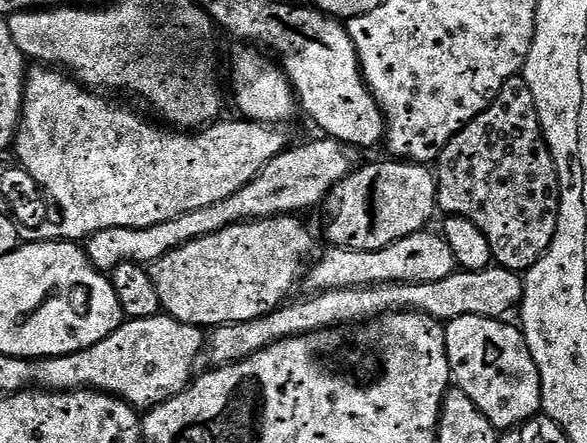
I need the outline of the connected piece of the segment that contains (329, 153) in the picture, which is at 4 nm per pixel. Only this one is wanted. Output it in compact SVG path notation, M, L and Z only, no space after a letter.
M319 139L323 141L311 141L308 145L303 145L300 149L288 147L283 153L271 160L258 175L237 193L231 195L221 203L213 207L203 207L201 211L190 212L189 215L183 215L177 219L171 219L169 223L159 223L157 227L147 227L145 229L126 229L117 227L116 229L106 229L100 233L94 233L88 237L85 242L85 252L93 268L100 273L107 275L111 270L116 269L118 265L141 265L150 266L159 261L165 255L185 247L187 243L193 243L207 235L213 235L230 225L237 225L241 221L266 221L268 217L285 217L288 215L302 214L302 209L311 209L322 206L323 200L353 172L353 164L347 158L348 150L340 145L338 141L330 139Z

